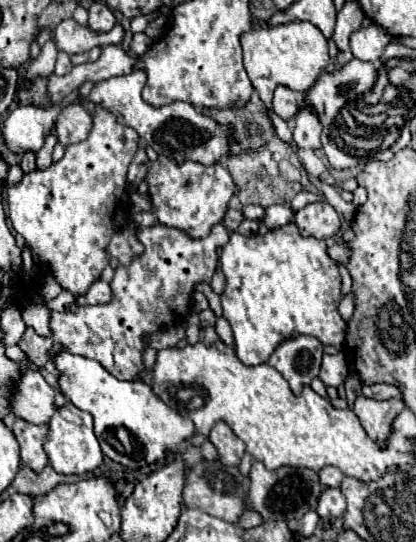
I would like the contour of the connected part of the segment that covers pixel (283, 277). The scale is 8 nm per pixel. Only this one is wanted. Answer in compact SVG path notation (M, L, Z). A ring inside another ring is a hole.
M294 221L284 227L272 229L266 235L242 235L238 231L232 231L228 245L224 245L220 253L220 269L226 275L226 289L220 295L222 309L234 331L236 355L244 365L266 363L272 351L284 339L296 335L312 335L320 339L320 343L334 345L338 351L342 351L346 321L338 313L338 305L342 299L340 271L338 265L326 255L326 243L322 239L300 235L300 229Z

